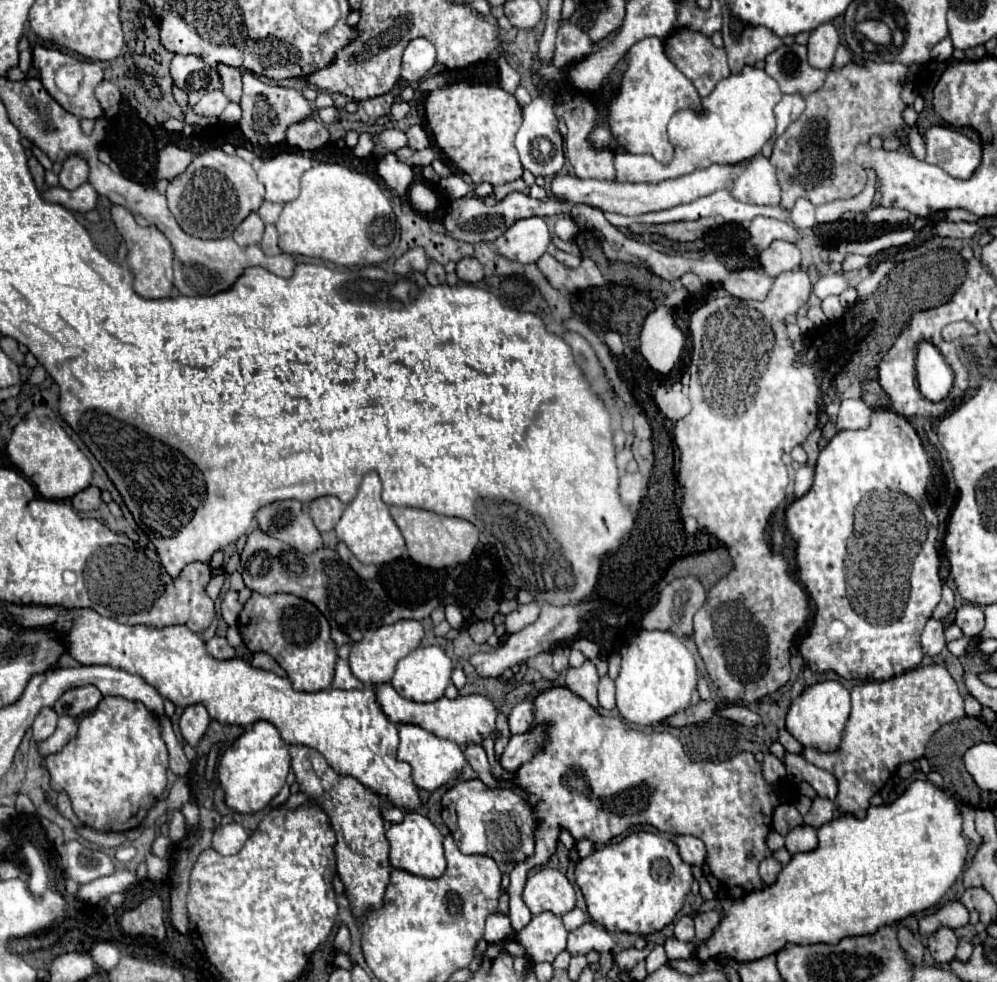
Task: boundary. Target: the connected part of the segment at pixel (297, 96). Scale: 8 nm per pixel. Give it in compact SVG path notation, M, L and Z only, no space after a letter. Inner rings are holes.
M245 72L243 74L243 98L241 98L241 110L243 110L243 118L239 122L241 132L245 134L245 138L251 144L261 144L261 146L273 146L285 140L285 130L295 124L301 122L305 118L309 118L311 114L311 104L307 98L303 98L301 92L287 88L287 86L273 86L273 84L265 84L261 82L255 74Z

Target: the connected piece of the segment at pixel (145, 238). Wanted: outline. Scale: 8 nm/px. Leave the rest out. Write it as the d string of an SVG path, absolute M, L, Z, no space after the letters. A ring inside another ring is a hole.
M119 204L111 206L111 218L117 226L117 232L121 234L121 238L127 244L127 266L131 268L131 272L135 276L133 288L137 290L137 294L141 294L143 298L167 298L173 288L173 248L171 248L171 242L165 238L165 234L161 234L161 230L157 230L157 226L145 226L145 228L139 226L135 222L133 214Z

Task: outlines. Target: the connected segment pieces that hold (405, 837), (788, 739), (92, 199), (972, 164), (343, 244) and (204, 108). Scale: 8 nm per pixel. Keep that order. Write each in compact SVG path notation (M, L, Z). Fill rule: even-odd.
M407 812L405 818L397 824L391 824L385 832L389 840L389 862L393 868L407 870L425 878L439 878L445 872L445 856L443 856L443 834L439 828L419 812Z
M786 728L779 731L779 741L786 751L791 752L792 754L801 755L803 746L787 731Z
M89 182L81 184L75 190L65 190L61 186L49 188L49 190L43 192L43 198L47 202L61 204L61 206L65 206L69 210L75 210L75 212L89 212L97 204L97 192L93 190L93 186Z
M931 126L925 132L925 148L927 148L927 158L925 160L929 164L937 164L939 168L943 168L953 178L963 178L963 180L971 178L973 172L981 164L981 144L969 140L965 134L949 128L949 126Z
M321 162L303 174L301 194L283 206L277 230L283 252L323 258L347 268L381 264L399 244L397 218L389 196L367 174L341 164Z
M213 90L201 98L201 104L195 106L195 112L203 114L203 116L217 118L225 110L227 104L229 104L229 100L225 98L225 94L221 90Z

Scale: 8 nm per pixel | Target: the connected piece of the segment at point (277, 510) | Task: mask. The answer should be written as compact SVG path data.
M297 500L273 502L257 512L257 520L259 528L265 534L293 546L303 554L311 554L313 550L323 546L321 532L313 526L309 506L303 502Z

